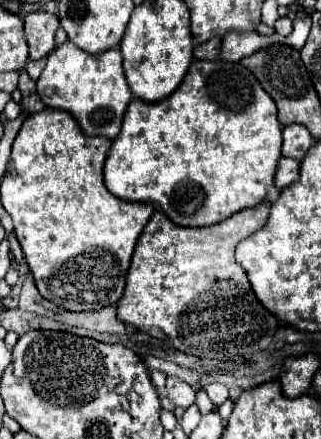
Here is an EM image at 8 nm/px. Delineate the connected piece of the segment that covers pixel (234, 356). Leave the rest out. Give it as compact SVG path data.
M263 201L259 203L259 207L239 211L231 215L231 219L225 219L223 223L215 223L211 227L179 227L171 223L163 215L163 211L155 211L135 245L125 293L117 305L117 317L123 323L135 325L147 335L175 347L177 351L195 355L199 359L241 361L259 351L265 351L277 331L279 321L255 297L247 273L233 257L233 249L241 239L253 235L265 225L269 209L271 203Z

